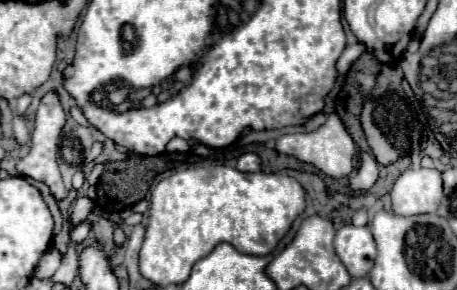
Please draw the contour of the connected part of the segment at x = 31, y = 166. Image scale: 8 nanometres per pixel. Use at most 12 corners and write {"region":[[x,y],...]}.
{"region":[[56,91],[40,99],[32,149],[18,171],[66,195],[56,155],[66,113]]}

